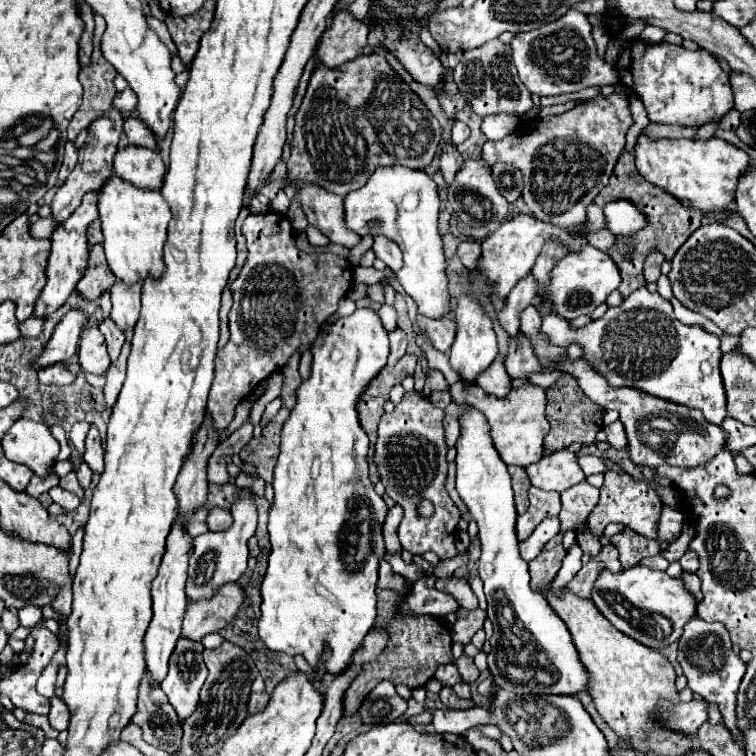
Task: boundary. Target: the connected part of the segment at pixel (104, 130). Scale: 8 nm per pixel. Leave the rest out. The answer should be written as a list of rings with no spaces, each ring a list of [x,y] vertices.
[[[115,108],[109,110],[107,114],[103,114],[99,120],[95,120],[89,126],[89,138],[87,138],[85,146],[79,150],[79,162],[53,198],[51,210],[53,210],[53,216],[57,222],[63,222],[81,204],[83,194],[87,194],[91,190],[99,190],[99,186],[103,186],[103,182],[107,182],[107,178],[113,174],[113,154],[117,152],[121,136],[123,136],[123,116]]]

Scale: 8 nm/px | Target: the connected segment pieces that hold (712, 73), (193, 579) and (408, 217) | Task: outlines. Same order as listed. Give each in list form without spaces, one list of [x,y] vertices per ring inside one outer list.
[[[607,10],[603,20],[605,20],[605,28],[609,32],[613,30],[613,38],[621,42],[621,52],[615,62],[619,80],[623,86],[627,86],[631,92],[635,92],[641,98],[651,122],[703,126],[715,118],[721,118],[733,108],[729,76],[719,66],[719,60],[711,52],[703,48],[693,52],[669,42],[651,44],[641,38],[621,40],[627,22],[619,18],[619,12]]]
[[[249,490],[243,492],[241,500],[237,500],[231,506],[231,514],[233,514],[233,526],[223,530],[223,532],[207,532],[203,536],[195,538],[195,546],[193,546],[193,554],[189,558],[189,578],[187,578],[187,598],[191,602],[199,602],[199,600],[207,600],[211,598],[219,586],[227,584],[227,582],[237,582],[241,578],[241,574],[247,568],[247,540],[255,534],[255,526],[257,526],[257,508],[255,502],[249,496]]]
[[[381,166],[371,174],[365,186],[345,196],[345,222],[357,234],[387,236],[403,252],[403,268],[397,272],[388,267],[376,270],[373,267],[356,266],[352,269],[353,281],[375,284],[388,274],[394,274],[403,290],[415,300],[421,314],[429,318],[441,318],[451,312],[447,306],[447,276],[445,276],[445,256],[443,242],[439,236],[439,190],[433,178],[425,170],[411,170],[405,166]]]

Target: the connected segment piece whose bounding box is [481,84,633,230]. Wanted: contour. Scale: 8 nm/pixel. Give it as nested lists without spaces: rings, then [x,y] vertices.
[[[620,84],[615,87],[615,92],[609,96],[597,96],[593,100],[587,100],[583,106],[575,106],[573,110],[563,112],[563,114],[527,120],[527,122],[519,124],[517,130],[513,134],[505,136],[503,140],[483,144],[481,158],[487,166],[493,166],[495,162],[503,162],[503,164],[511,164],[523,172],[523,178],[525,178],[523,200],[535,218],[539,218],[543,222],[551,222],[559,228],[577,230],[587,218],[587,214],[585,214],[587,204],[603,190],[603,186],[607,186],[607,182],[613,174],[615,162],[625,148],[625,134],[627,134],[629,126],[633,124],[631,112],[629,112],[629,98],[620,88]]]

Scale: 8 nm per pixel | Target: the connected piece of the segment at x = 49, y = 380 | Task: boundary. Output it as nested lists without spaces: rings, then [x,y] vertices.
[[[65,362],[51,364],[51,366],[39,370],[39,384],[65,386],[65,384],[71,384],[73,380],[75,380],[75,376],[67,370],[67,364],[65,364]]]

